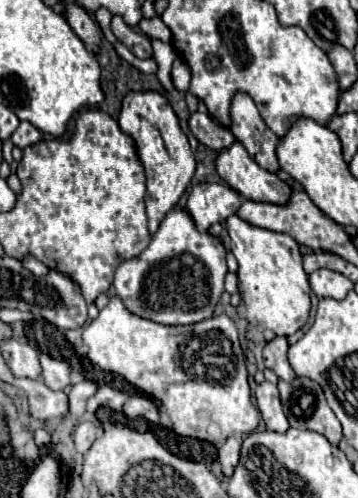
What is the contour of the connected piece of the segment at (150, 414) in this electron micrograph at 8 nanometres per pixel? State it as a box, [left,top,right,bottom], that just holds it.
[122,395,160,423]

